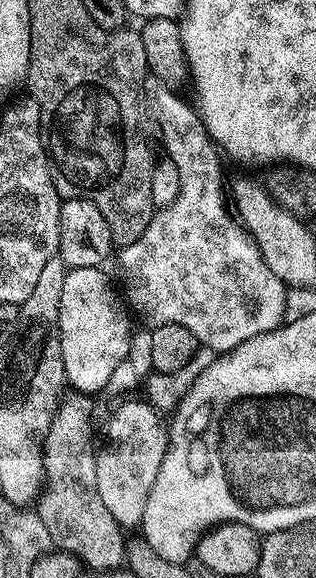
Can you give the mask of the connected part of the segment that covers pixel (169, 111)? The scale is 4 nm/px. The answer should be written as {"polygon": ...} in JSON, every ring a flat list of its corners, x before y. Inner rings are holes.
{"polygon":[[147,73,142,82,142,93,145,109,162,133,162,142,166,145,165,157,170,158,180,171,180,192,173,204,155,212,140,240,117,251,116,262,118,258,122,265,121,293,129,309,137,317,139,314,144,321,150,322,146,324,151,327,175,322,188,328,188,332,192,332,192,336,196,336,205,349,215,352,234,350,244,344,244,340,252,340,252,336,260,336,283,325,287,317,288,287,278,279,276,272,272,272,272,268,268,268,268,264,264,264,258,247,232,221,228,200,224,195,224,182,222,186,222,178,218,175,220,151,210,139,197,109,191,103,189,106,181,98,181,93,175,92,152,73]]}

